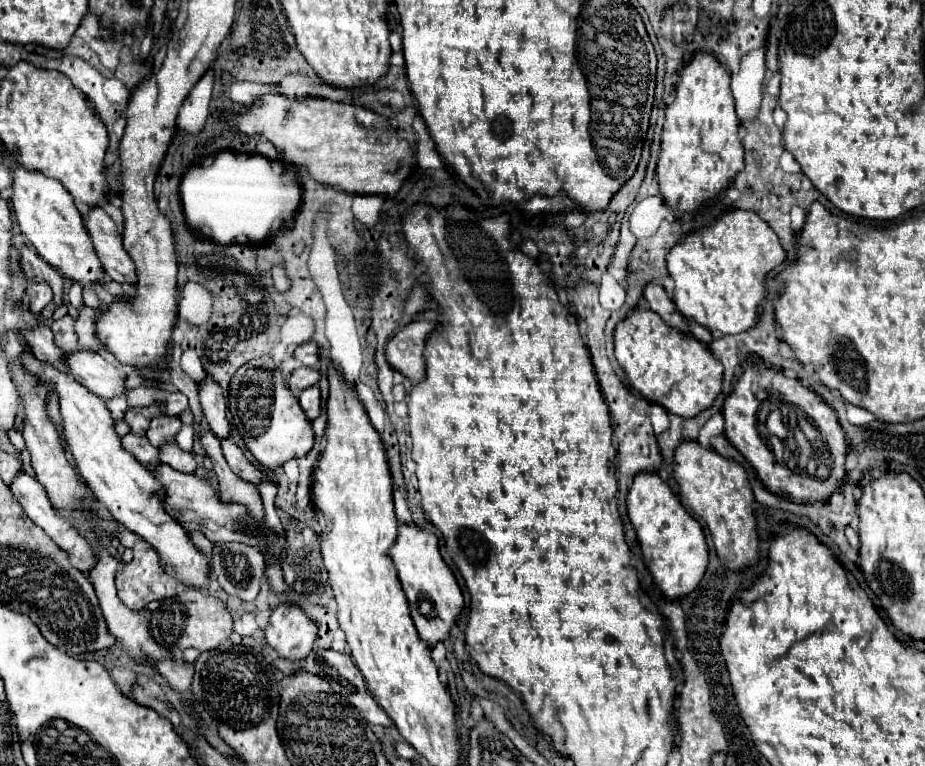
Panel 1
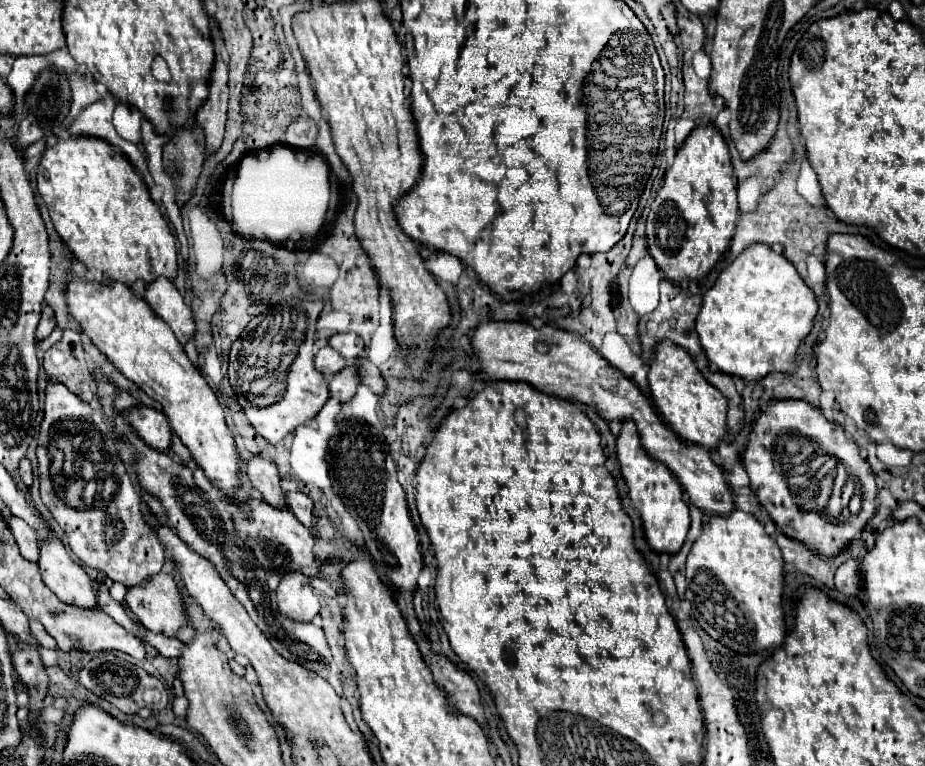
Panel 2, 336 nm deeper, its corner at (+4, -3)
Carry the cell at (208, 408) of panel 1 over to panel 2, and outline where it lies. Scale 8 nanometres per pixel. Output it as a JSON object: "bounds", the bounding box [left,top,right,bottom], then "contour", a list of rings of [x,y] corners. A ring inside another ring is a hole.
{"bounds":[246,454,286,506],"contour":[[[260,454],[252,456],[246,464],[246,476],[250,480],[250,484],[262,492],[262,498],[268,502],[268,504],[274,504],[274,506],[286,506],[284,502],[284,494],[282,494],[282,488],[280,488],[280,478],[278,478],[278,470],[276,466],[262,458]]]}

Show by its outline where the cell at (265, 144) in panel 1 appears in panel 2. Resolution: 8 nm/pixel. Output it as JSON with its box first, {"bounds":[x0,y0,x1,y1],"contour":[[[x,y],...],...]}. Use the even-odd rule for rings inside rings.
{"bounds":[284,116,318,150],"contour":[[[300,116],[294,122],[290,122],[290,126],[284,132],[284,144],[298,148],[298,150],[308,150],[314,146],[318,134],[318,126],[314,124],[314,120]]]}

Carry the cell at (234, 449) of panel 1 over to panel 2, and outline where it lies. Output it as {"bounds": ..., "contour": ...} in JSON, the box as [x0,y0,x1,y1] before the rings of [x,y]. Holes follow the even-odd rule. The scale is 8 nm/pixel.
{"bounds":[284,492,314,526],"contour":[[[284,492],[284,500],[290,506],[292,514],[300,520],[300,524],[312,526],[312,508],[314,508],[314,502],[306,494],[302,494],[302,492]]]}

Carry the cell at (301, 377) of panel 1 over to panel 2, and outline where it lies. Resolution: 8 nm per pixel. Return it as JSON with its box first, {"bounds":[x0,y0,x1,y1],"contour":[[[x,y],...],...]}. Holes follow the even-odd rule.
{"bounds":[314,346,346,376],"contour":[[[324,346],[324,348],[316,354],[314,362],[316,362],[316,370],[318,370],[320,374],[324,374],[324,376],[336,374],[338,370],[346,368],[346,360],[344,360],[342,356],[338,356],[338,352],[334,352],[330,346]]]}

